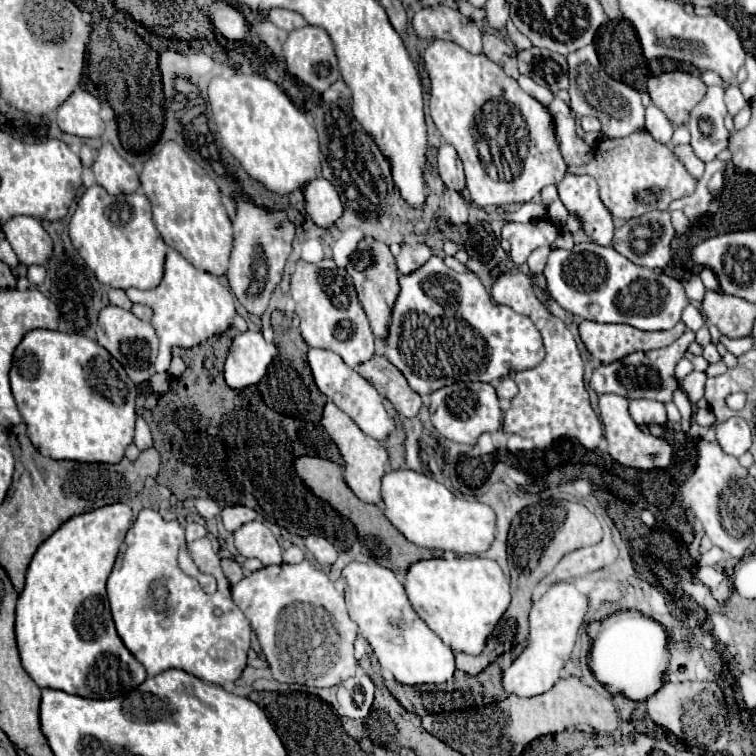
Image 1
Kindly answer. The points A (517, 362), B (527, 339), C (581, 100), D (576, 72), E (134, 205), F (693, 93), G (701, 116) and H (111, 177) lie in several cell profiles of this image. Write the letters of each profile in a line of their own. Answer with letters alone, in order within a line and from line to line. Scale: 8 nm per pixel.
A B
C D
E
F
G
H

